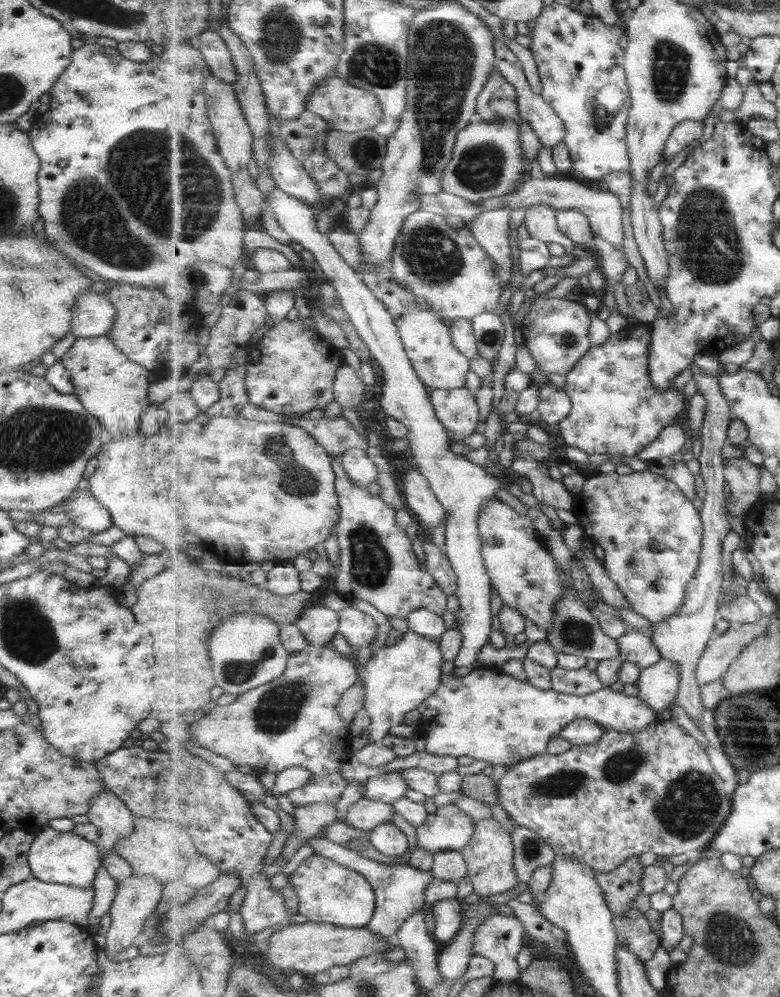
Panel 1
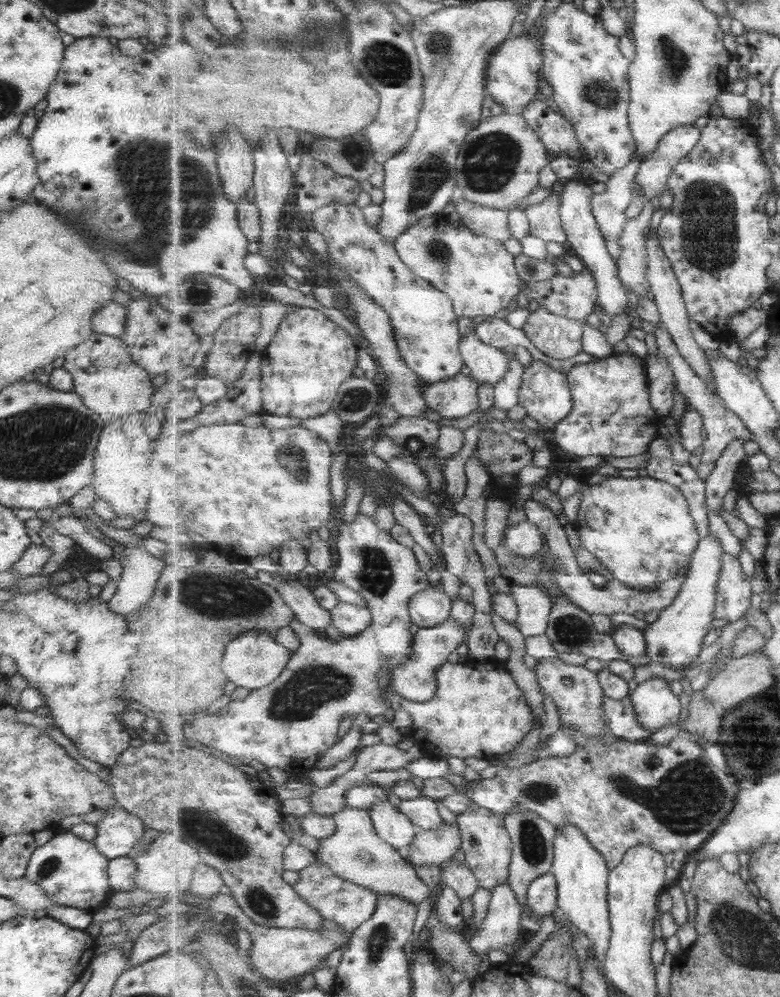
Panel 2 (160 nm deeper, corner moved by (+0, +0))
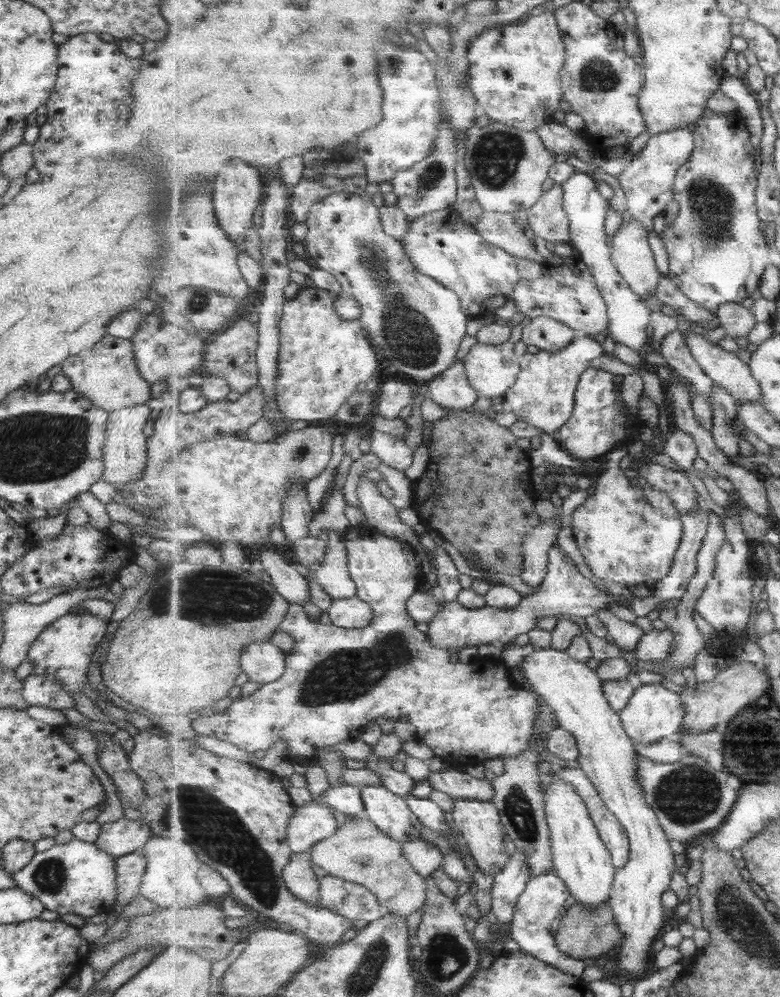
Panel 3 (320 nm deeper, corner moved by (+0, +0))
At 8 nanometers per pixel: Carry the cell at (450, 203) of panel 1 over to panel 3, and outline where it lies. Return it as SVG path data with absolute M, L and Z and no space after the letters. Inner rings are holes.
M484 210L480 221L474 227L489 244L506 250L518 259L528 258L537 262L545 260L537 252L529 235L525 235L514 213Z

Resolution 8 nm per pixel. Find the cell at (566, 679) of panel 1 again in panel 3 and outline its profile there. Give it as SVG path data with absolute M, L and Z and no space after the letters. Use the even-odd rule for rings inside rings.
M553 647L537 648L521 665L528 681L557 715L558 726L573 733L580 752L576 764L592 779L605 805L628 833L629 862L616 871L610 905L624 934L617 954L619 968L641 978L649 960L653 959L653 942L660 938L659 932L665 924L666 907L662 895L670 890L676 867L671 841L661 828L656 811L647 806L642 784L638 781L636 746L624 729L620 713L609 704L604 682L596 669L589 668L567 651Z

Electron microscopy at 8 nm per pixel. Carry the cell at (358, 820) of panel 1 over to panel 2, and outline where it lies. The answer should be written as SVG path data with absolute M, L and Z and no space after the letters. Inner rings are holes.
M347 806L345 810L337 812L332 818L335 820L337 832L330 838L321 839L321 850L315 854L315 858L320 858L329 869L335 872L335 875L359 886L367 887L375 891L378 896L379 894L395 894L408 898L416 904L421 904L425 898L430 898L435 894L433 889L417 876L414 865L403 860L399 851L377 835L369 809Z

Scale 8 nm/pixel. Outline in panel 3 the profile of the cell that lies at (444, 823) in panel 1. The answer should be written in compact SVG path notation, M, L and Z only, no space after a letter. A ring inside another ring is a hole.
M418 839L402 844L402 848L405 859L425 880L444 868L446 856L441 853L441 847L429 841Z

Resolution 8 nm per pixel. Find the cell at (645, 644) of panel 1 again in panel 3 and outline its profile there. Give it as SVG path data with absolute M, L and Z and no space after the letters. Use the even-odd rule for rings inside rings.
M599 610L595 616L605 623L608 628L608 635L613 638L617 646L629 652L633 652L637 648L644 635L639 626L617 618L611 610Z

